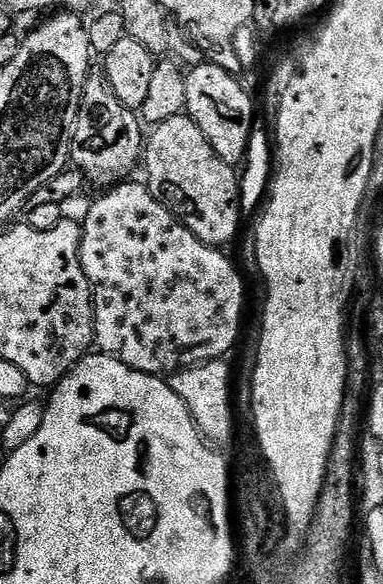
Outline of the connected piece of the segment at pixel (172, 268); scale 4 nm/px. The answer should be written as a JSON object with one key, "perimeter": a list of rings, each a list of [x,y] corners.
{"perimeter":[[[133,179],[118,183],[105,193],[89,209],[85,221],[81,226],[81,262],[83,271],[89,280],[89,286],[93,288],[93,335],[95,345],[102,353],[127,363],[135,371],[143,371],[154,375],[172,375],[190,365],[203,365],[207,361],[220,361],[237,345],[241,337],[241,316],[245,313],[245,281],[241,278],[239,270],[233,266],[229,257],[224,257],[220,248],[203,243],[176,217],[170,209],[163,207],[151,195],[148,184],[136,185]]]}

